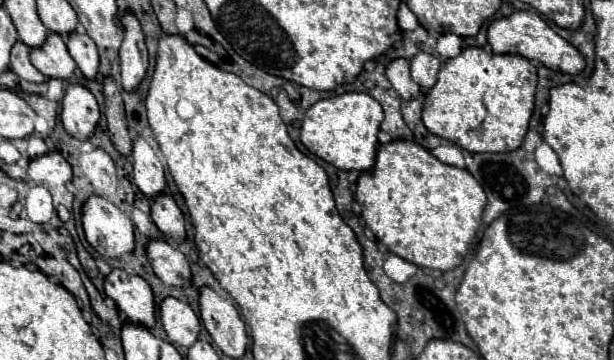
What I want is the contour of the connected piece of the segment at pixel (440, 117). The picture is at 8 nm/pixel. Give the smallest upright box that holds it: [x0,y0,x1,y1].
[422,46,536,152]

